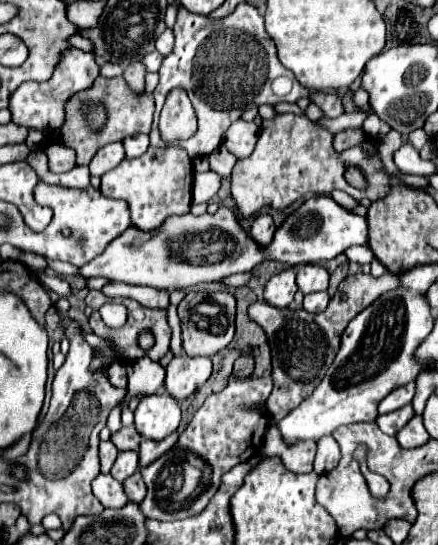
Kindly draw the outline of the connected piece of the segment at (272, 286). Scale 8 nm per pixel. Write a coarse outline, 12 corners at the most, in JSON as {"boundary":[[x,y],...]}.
{"boundary":[[286,268],[268,280],[264,298],[286,308],[298,290],[296,270]]}

